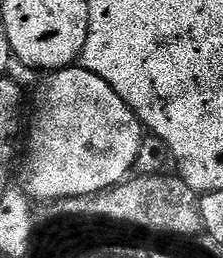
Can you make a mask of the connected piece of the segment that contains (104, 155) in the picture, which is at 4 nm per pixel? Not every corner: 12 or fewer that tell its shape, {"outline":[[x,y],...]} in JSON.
{"outline":[[80,65],[33,95],[24,190],[94,195],[130,178],[147,135]]}

